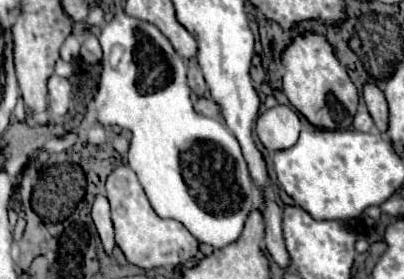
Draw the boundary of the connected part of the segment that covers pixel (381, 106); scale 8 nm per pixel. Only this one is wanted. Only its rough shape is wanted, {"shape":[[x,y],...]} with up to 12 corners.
{"shape":[[373,83],[363,85],[367,103],[377,129],[387,127],[387,101]]}

